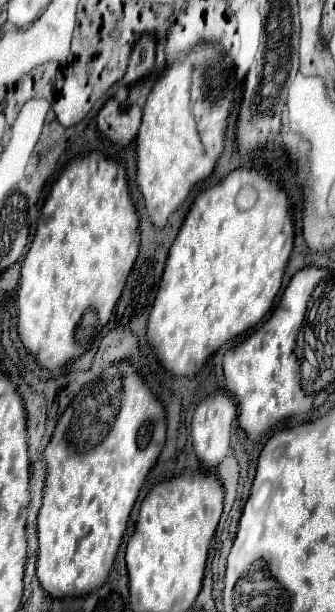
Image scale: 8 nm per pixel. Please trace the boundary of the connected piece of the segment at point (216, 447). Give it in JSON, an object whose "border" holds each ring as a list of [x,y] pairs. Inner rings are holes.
{"border":[[[219,391],[199,403],[193,415],[193,447],[207,471],[215,473],[229,453],[231,429],[237,419],[237,405],[229,393]]]}

